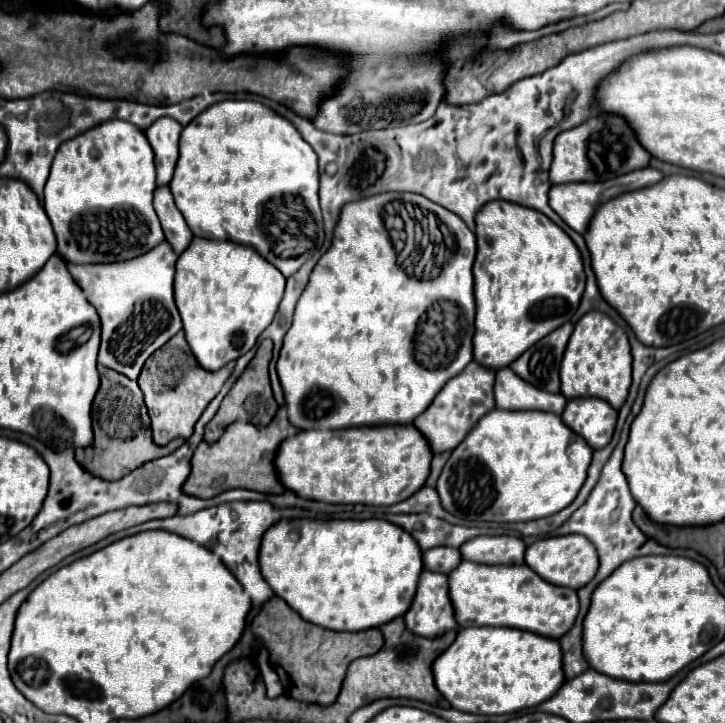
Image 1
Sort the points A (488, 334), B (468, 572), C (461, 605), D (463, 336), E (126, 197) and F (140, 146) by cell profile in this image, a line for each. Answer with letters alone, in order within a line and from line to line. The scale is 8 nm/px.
A
B C
D
E F

